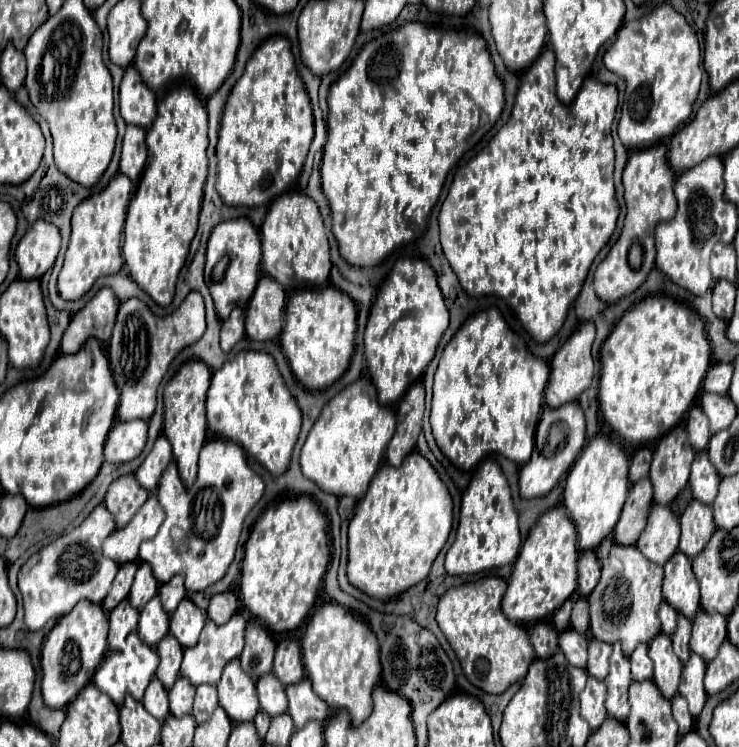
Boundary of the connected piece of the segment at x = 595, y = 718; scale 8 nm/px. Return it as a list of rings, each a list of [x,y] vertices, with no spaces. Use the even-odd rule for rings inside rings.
[[[588,677],[586,689],[580,693],[580,713],[588,721],[592,731],[598,729],[608,717],[604,701],[606,701],[606,685],[602,681],[596,681],[594,677]]]

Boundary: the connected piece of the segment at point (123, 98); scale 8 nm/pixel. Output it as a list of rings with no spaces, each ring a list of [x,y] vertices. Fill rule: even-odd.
[[[134,65],[126,67],[126,75],[120,85],[120,115],[126,123],[148,129],[156,117],[156,97],[148,89]]]

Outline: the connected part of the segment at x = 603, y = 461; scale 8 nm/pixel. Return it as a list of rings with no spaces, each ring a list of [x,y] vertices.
[[[600,435],[588,441],[588,445],[582,449],[580,457],[572,465],[564,485],[564,507],[568,517],[572,517],[576,525],[578,547],[582,551],[596,549],[600,541],[614,531],[628,491],[630,491],[628,459],[624,451],[616,443]]]

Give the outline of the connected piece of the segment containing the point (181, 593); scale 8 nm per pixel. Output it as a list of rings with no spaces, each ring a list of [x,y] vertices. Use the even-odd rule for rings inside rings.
[[[176,575],[172,577],[168,583],[164,583],[160,587],[160,599],[162,599],[162,607],[168,615],[172,615],[178,607],[178,603],[186,597],[186,589],[184,589],[184,577]]]

